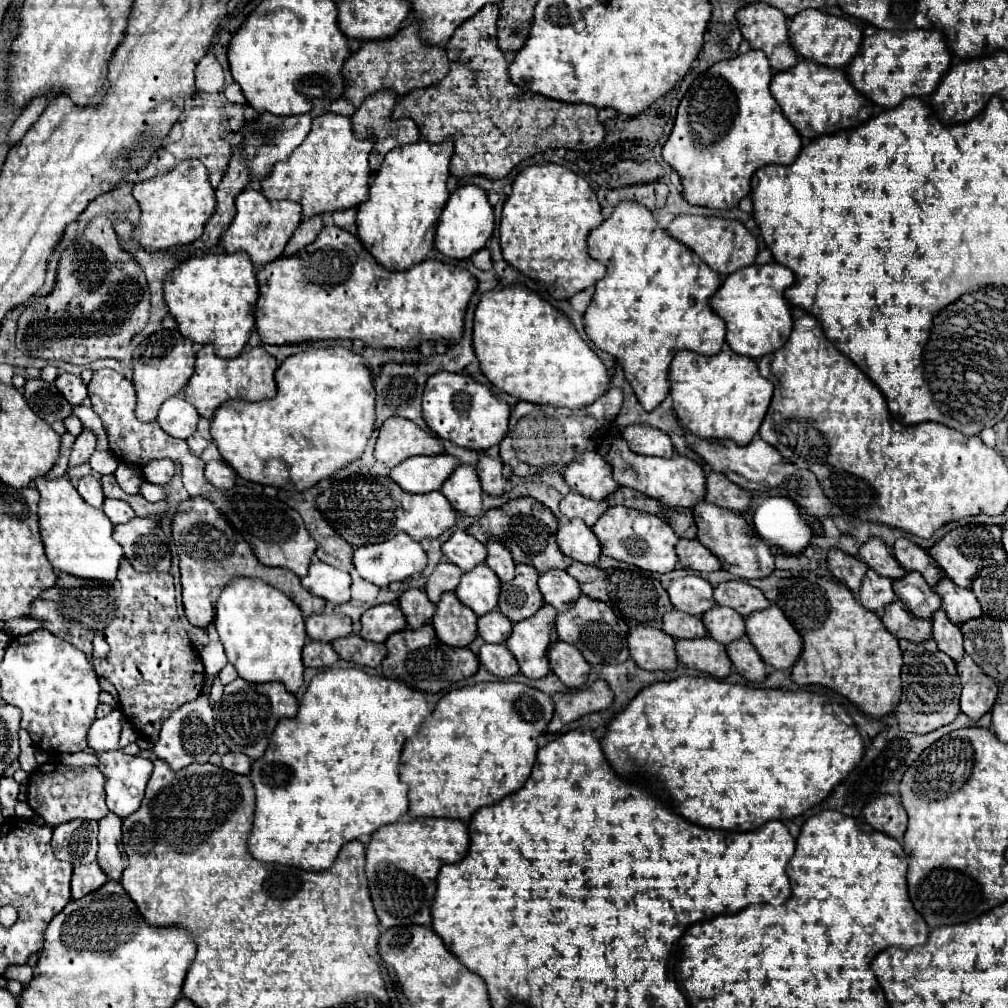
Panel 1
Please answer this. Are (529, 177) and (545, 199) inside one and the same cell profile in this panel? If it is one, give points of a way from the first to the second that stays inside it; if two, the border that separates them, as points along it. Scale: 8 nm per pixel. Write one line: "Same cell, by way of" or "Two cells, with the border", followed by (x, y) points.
Same cell, by way of (540, 190)

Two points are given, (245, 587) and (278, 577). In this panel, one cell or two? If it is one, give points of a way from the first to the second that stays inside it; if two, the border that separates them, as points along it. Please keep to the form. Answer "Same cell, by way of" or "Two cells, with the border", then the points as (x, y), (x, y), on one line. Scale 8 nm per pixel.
Two cells, with the border (215, 613), (215, 604), (218, 602), (224, 586), (234, 578), (239, 577), (264, 580), (270, 586), (284, 592), (301, 610)

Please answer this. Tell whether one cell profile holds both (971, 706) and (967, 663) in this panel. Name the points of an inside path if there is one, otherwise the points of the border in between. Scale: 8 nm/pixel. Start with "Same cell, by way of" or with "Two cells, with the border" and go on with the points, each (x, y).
Same cell, by way of (965, 705), (968, 694)

